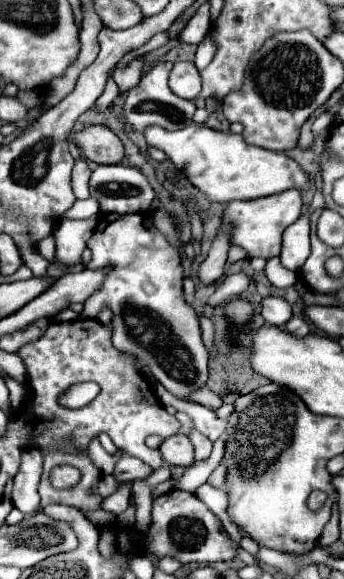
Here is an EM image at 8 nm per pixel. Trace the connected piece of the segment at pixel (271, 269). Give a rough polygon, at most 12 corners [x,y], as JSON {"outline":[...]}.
{"outline":[[279,256],[267,260],[265,276],[277,288],[297,282],[297,272],[283,268]]}

